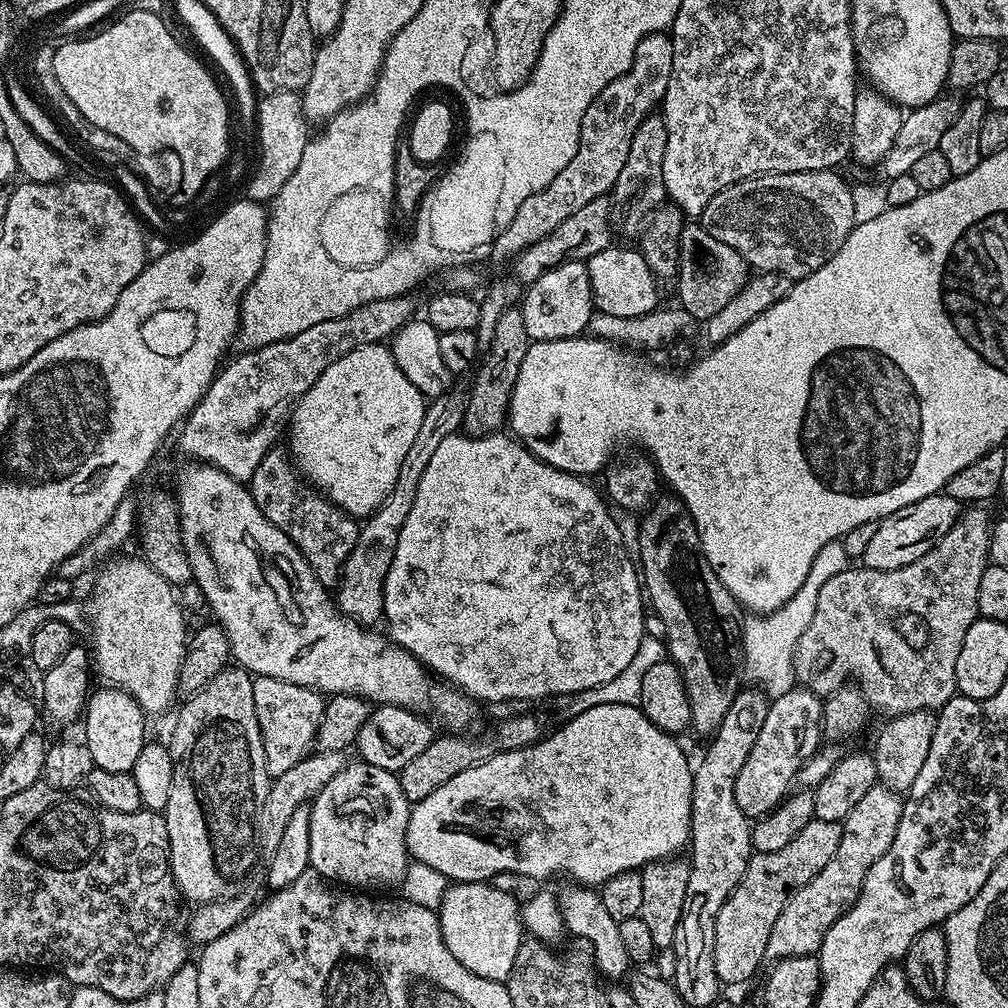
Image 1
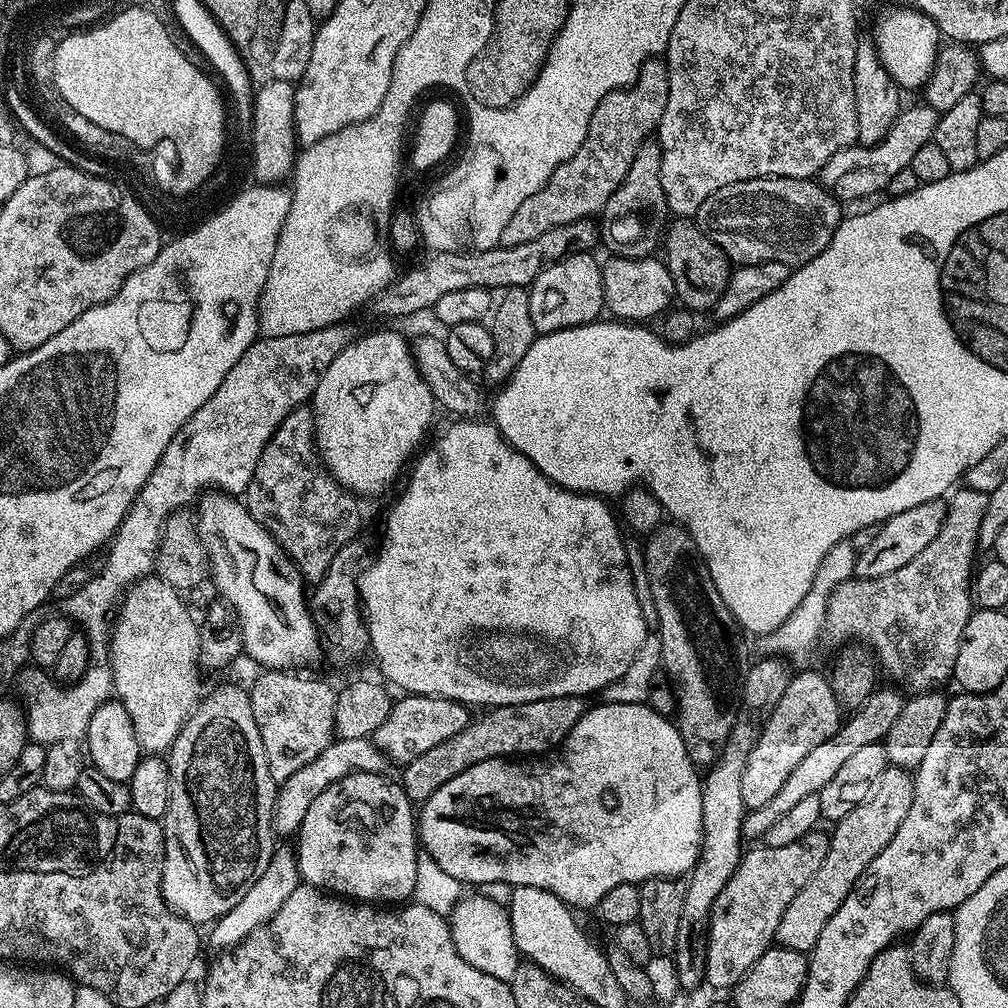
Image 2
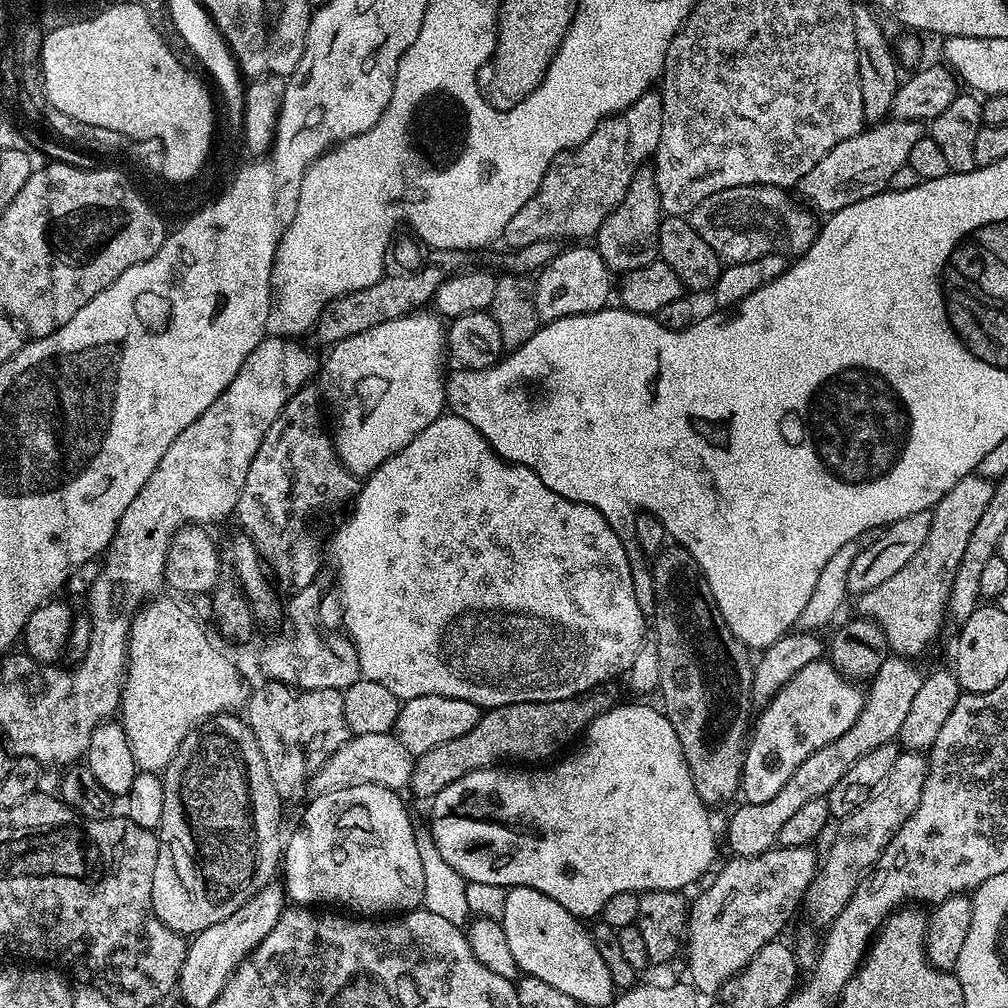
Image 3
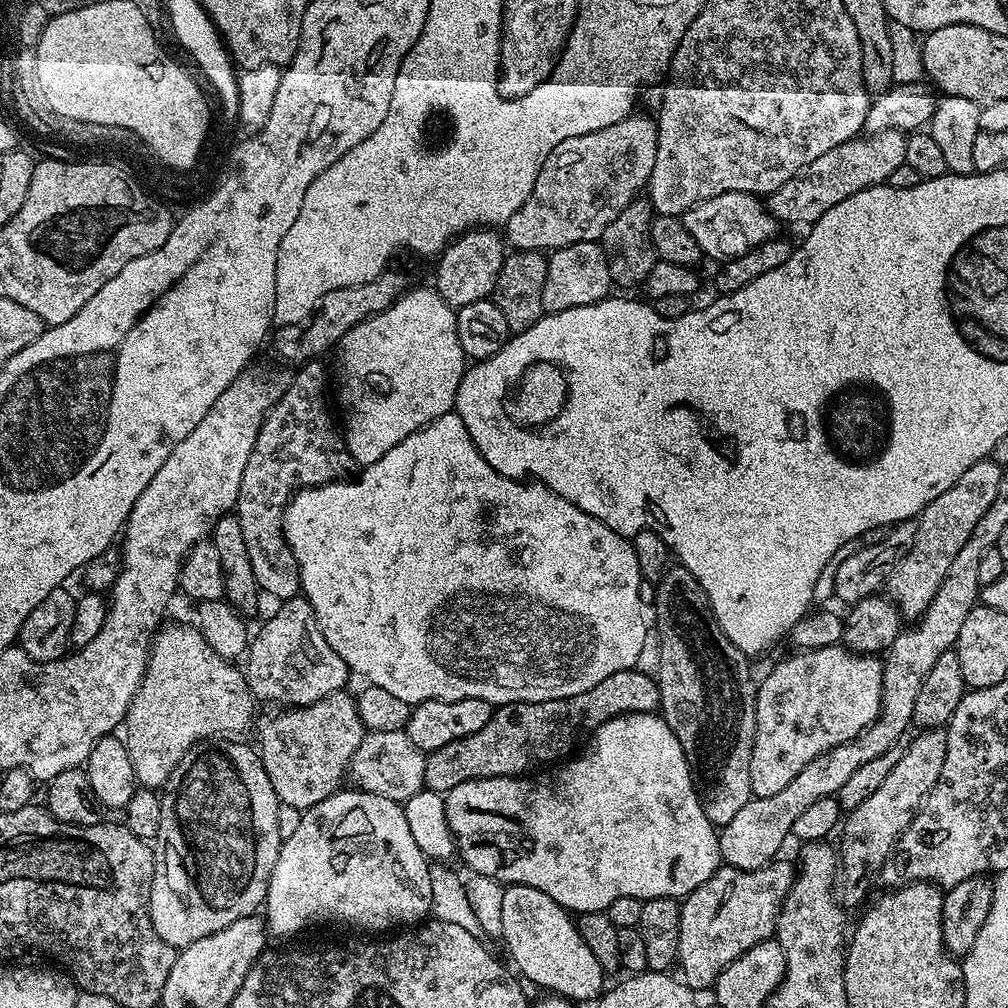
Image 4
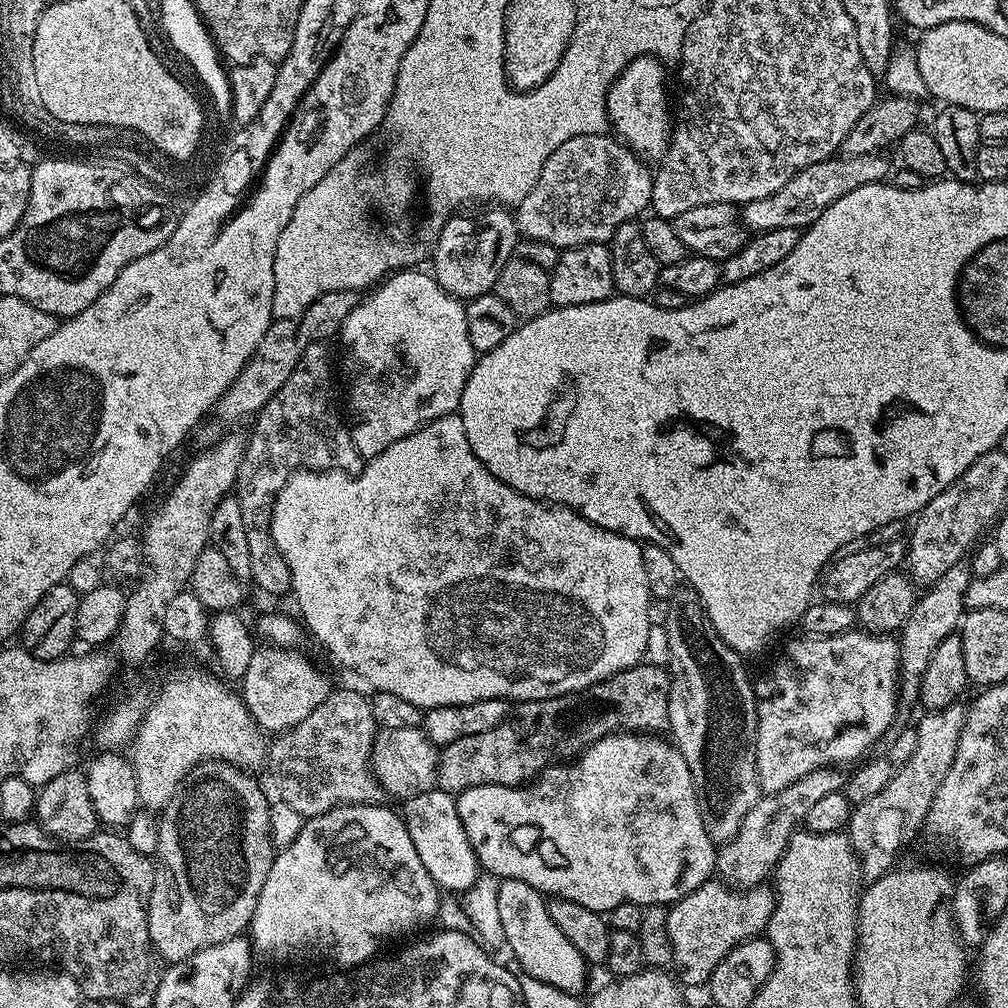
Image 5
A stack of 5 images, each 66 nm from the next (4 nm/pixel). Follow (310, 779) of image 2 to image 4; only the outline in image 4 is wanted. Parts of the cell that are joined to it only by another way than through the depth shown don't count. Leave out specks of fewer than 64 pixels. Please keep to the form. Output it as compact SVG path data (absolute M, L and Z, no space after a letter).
M369 731L362 738L358 750L354 750L354 758L348 764L346 776L349 781L356 783L353 785L358 786L361 792L405 802L425 789L425 755L422 749L414 746L414 742L410 742L407 731Z

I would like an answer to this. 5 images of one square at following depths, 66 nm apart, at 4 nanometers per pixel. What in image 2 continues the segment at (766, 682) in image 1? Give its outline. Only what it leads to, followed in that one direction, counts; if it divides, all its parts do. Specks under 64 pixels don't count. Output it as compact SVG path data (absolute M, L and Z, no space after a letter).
M846 539L838 542L838 546L834 546L834 550L830 550L830 554L826 554L826 558L822 558L822 562L818 566L818 574L814 574L814 582L810 582L810 590L806 590L806 598L802 598L802 602L796 607L794 614L790 614L790 618L786 618L786 622L782 622L782 626L778 626L778 630L767 633L763 637L769 653L779 654L784 658L793 658L792 656L800 656L803 652L811 650L812 643L815 642L820 632L822 634L825 631L824 623L830 594L834 594L834 590L838 590L838 586L842 586L842 582L856 576L857 555L858 550L852 544L851 539Z

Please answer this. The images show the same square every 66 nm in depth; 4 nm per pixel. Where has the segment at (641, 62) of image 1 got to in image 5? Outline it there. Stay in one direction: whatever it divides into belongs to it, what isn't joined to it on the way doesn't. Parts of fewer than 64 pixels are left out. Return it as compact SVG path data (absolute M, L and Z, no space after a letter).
M598 130L594 134L570 138L557 144L554 154L546 158L542 174L538 174L538 182L534 182L534 190L530 190L530 194L526 194L526 198L522 198L522 202L514 208L516 230L523 239L546 242L557 250L577 248L583 244L602 244L611 241L618 226L635 221L639 212L649 211L653 169L631 152L623 140L612 134L604 134Z

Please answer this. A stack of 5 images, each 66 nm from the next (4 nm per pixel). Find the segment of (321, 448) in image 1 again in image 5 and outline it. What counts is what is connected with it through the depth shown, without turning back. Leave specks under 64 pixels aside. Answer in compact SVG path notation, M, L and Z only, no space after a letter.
M424 270L391 273L354 306L338 333L338 341L344 347L344 364L348 367L352 441L366 458L382 454L386 446L394 446L398 438L406 438L431 420L453 415L459 409L462 390L466 390L466 382L478 359L470 342L470 330L466 330L465 301L442 290L435 276L420 271Z

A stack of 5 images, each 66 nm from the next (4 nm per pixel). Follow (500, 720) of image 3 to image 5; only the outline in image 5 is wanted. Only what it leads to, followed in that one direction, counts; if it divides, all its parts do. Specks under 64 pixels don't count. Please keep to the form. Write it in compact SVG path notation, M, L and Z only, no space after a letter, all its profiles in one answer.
M641 662L594 686L584 688L581 692L571 692L565 696L545 700L525 700L517 707L520 708L517 712L515 709L507 720L494 726L494 730L482 730L482 734L469 734L468 737L458 738L458 742L450 742L439 749L440 761L436 767L438 788L453 794L487 784L518 788L539 776L546 766L571 761L591 744L604 736L611 736L613 732L663 733L668 726L671 685L672 678L667 667Z

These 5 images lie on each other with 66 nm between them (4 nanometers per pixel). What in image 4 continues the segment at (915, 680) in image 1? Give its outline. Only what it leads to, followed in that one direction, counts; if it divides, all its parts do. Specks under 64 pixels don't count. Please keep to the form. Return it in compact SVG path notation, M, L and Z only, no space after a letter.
M991 458L974 462L974 466L970 466L970 470L966 470L966 474L962 474L962 478L958 478L958 482L954 482L946 494L938 494L938 498L934 498L934 502L924 508L922 526L917 527L912 547L896 563L892 575L886 581L887 595L905 621L919 620L920 615L930 606L958 550L966 546L966 538L970 538L970 533L986 514L990 502L994 502L998 494L998 482L1002 482L1004 471Z

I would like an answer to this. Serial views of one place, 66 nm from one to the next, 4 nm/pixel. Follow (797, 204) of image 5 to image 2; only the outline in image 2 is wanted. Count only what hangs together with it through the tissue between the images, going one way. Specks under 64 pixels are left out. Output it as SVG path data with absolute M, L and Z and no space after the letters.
M923 102L917 104L917 108L905 107L901 110L889 132L877 144L864 145L857 142L850 148L838 150L838 154L834 154L834 158L830 158L830 162L826 162L826 166L818 174L819 183L824 185L825 190L841 202L860 200L863 196L874 195L875 192L883 193L890 178L894 178L898 170L911 168L914 154L918 154L922 146L933 143L936 123L940 120L939 112Z

